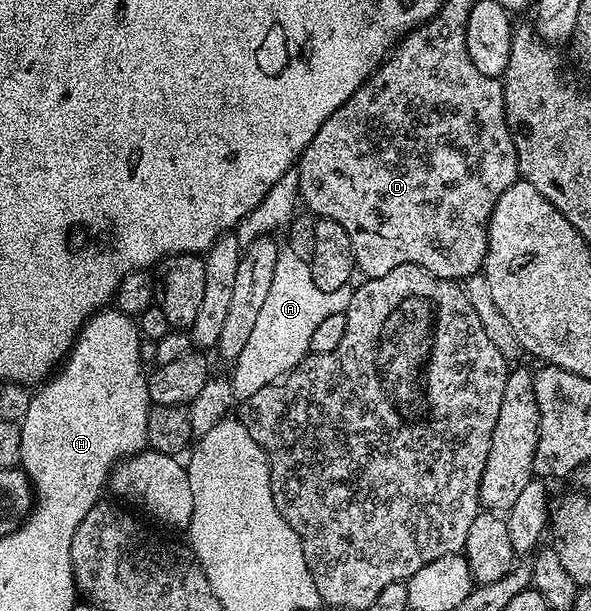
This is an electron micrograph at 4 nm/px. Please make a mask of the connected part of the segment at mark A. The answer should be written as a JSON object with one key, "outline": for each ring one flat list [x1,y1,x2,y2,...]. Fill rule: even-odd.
{"outline":[[282,249,275,260,275,276,271,279,267,300,255,319,255,329,251,331,247,344,243,344,243,352,239,352,237,361,231,366,234,399,255,396,259,388,267,388,267,384,276,382,295,369,309,354,315,327,327,320,327,316,344,314,353,291,354,287,347,285,335,292,323,292,311,276,309,263,299,260,295,252]]}

